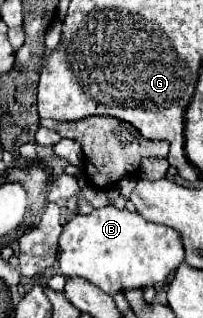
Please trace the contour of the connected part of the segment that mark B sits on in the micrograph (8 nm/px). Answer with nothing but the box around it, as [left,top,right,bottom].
[59,205,183,295]

